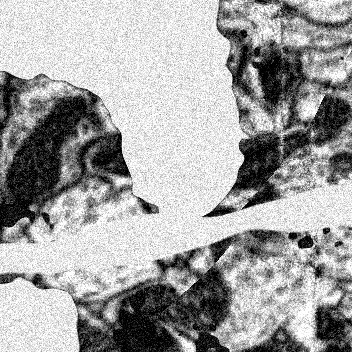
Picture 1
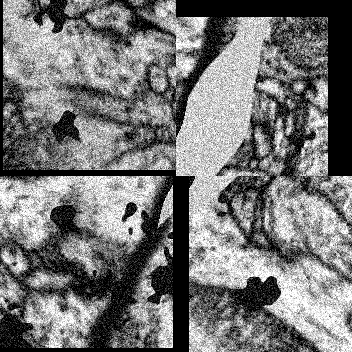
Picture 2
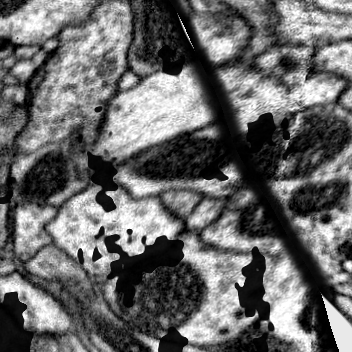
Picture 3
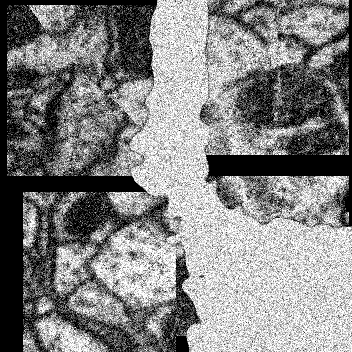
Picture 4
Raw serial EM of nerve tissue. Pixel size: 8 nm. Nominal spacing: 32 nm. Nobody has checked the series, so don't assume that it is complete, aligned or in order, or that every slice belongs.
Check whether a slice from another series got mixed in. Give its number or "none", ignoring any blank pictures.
2

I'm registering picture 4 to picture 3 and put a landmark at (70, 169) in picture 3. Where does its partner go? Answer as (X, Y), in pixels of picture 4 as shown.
(109, 207)

